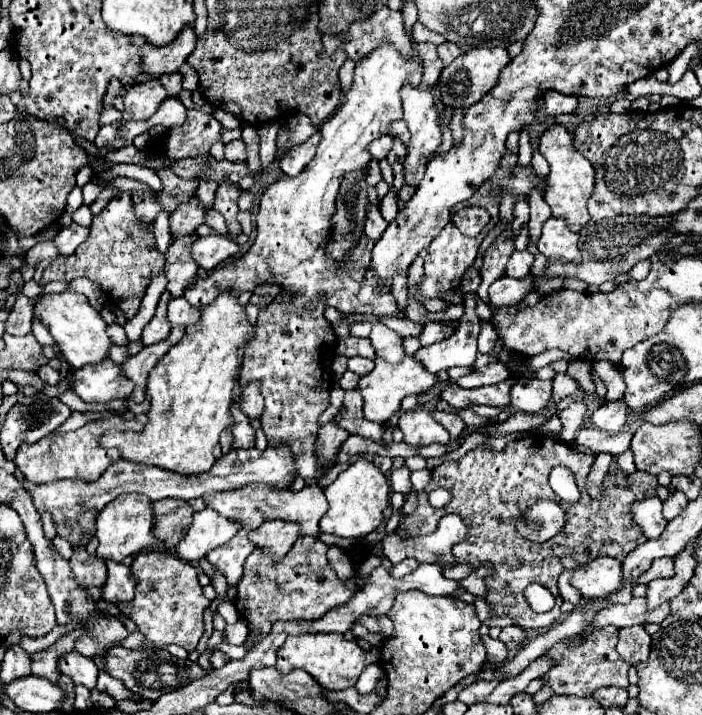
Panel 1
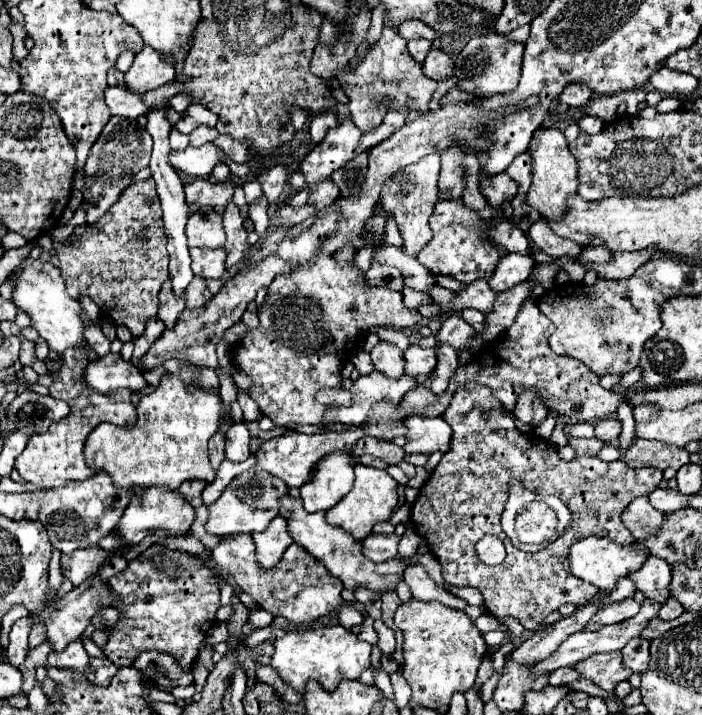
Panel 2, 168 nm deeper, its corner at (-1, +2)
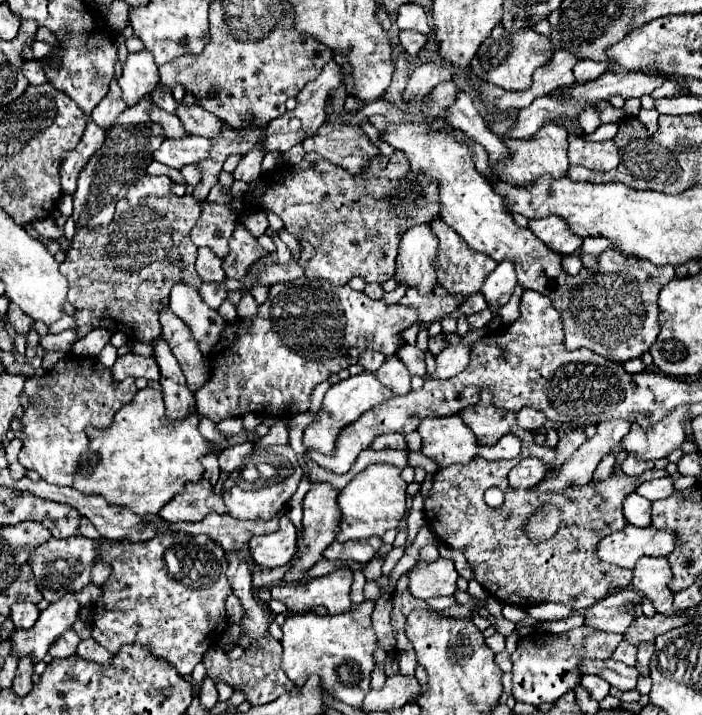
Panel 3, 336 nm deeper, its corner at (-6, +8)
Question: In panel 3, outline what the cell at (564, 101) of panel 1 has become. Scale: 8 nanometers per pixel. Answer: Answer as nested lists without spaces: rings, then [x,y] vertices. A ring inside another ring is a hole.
[[[581,60],[581,62],[573,68],[573,72],[575,72],[577,84],[585,84],[585,82],[595,80],[597,76],[605,74],[605,72],[607,72],[607,68],[605,68],[605,64],[595,62],[595,60]]]

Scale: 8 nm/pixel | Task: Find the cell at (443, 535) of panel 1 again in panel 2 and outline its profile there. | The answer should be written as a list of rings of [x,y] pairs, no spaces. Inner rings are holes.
[[[368,534],[362,540],[364,554],[374,562],[384,562],[398,556],[398,536],[396,534]]]

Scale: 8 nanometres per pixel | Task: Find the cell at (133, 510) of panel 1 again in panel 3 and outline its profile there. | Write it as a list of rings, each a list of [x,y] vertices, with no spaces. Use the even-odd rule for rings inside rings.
[[[201,478],[195,484],[187,484],[185,492],[165,504],[159,516],[165,522],[201,522],[209,512],[225,514],[225,502],[221,494],[213,492],[209,480]]]

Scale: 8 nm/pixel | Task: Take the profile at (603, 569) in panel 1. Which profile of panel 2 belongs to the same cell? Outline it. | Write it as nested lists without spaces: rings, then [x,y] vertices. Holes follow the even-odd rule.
[[[586,538],[586,540],[580,540],[576,542],[572,548],[570,548],[570,554],[568,554],[568,562],[570,562],[570,572],[584,580],[584,582],[590,582],[594,584],[596,588],[600,590],[614,590],[616,586],[616,580],[620,576],[628,576],[630,572],[636,572],[642,564],[644,564],[644,556],[636,552],[634,544],[632,546],[620,546],[608,538]]]

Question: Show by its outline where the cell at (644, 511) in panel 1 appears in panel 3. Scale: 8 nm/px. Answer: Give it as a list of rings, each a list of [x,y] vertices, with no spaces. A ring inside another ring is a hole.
[[[631,492],[623,502],[625,520],[633,526],[651,526],[651,502],[637,492]]]

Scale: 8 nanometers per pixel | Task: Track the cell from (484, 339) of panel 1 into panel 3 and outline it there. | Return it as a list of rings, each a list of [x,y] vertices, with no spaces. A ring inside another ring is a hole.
[[[473,294],[473,296],[469,296],[467,300],[465,300],[465,304],[461,304],[461,308],[459,308],[459,314],[477,314],[477,312],[481,312],[481,310],[485,310],[487,308],[487,302],[485,302],[485,298],[483,298],[483,294]]]

